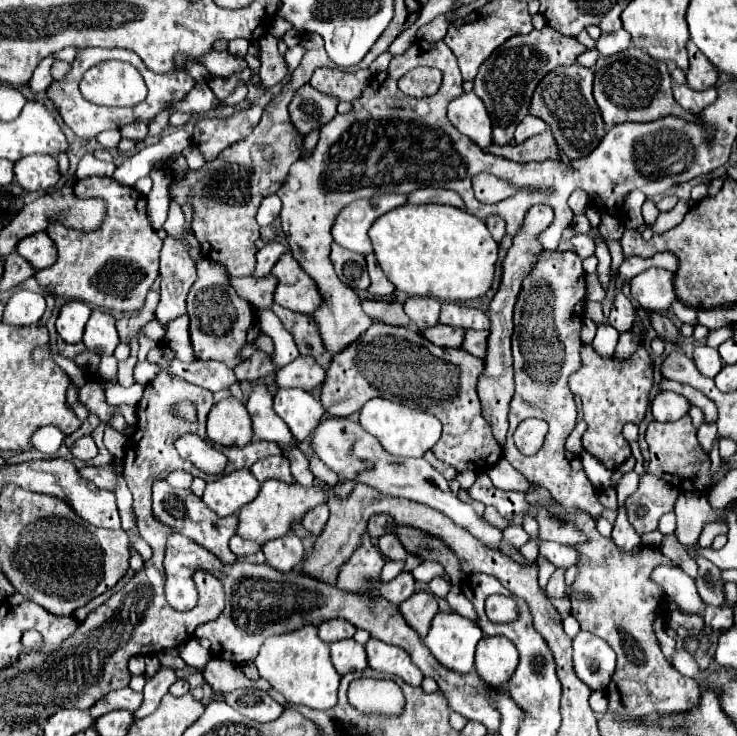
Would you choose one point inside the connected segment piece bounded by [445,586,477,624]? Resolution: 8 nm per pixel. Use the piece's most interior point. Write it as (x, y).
(457, 601)

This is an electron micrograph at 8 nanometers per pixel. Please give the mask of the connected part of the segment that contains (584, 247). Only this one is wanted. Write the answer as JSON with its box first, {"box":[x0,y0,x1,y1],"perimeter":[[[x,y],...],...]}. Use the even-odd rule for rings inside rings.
{"box":[573,234,595,258],"perimeter":[[[577,234],[573,238],[573,246],[575,246],[575,252],[581,256],[581,258],[587,258],[595,252],[595,244],[593,244],[593,238],[591,236],[581,236]]]}

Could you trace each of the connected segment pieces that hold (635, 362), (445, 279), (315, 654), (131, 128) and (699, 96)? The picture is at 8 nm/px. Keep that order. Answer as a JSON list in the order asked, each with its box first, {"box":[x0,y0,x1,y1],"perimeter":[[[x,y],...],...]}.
[{"box":[569,342,653,470],"perimeter":[[[643,342],[631,358],[625,360],[617,356],[601,356],[591,344],[585,344],[581,348],[581,360],[583,368],[569,378],[569,388],[581,398],[583,404],[583,420],[587,422],[583,448],[603,466],[617,470],[631,456],[631,446],[623,444],[621,430],[627,422],[641,424],[649,406],[649,392],[653,388],[653,360]]]},{"box":[369,204,499,302],"perimeter":[[[405,204],[373,222],[369,238],[387,280],[407,296],[427,296],[439,302],[469,302],[485,296],[493,284],[499,246],[491,238],[485,222],[461,208]]]},{"box":[255,624,341,712],"perimeter":[[[309,624],[297,632],[265,640],[259,656],[255,658],[255,666],[259,676],[265,678],[277,692],[281,692],[289,704],[301,704],[323,712],[329,712],[337,706],[337,688],[341,676],[331,664],[329,646],[317,636],[317,626]]]},{"box":[121,122,147,142],"perimeter":[[[145,122],[129,124],[129,126],[121,128],[121,136],[123,136],[123,138],[129,138],[129,140],[135,140],[135,142],[141,142],[141,140],[145,140],[145,136],[147,136],[147,124],[145,124]]]},{"box":[673,84,717,114],"perimeter":[[[675,84],[673,86],[673,96],[681,104],[681,108],[685,108],[687,112],[699,114],[701,110],[705,110],[717,98],[717,90],[715,88],[709,88],[709,90],[697,92],[697,90],[691,90],[689,86]]]}]

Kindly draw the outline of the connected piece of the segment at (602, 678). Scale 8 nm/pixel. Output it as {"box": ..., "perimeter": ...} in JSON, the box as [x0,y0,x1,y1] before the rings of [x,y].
{"box":[573,632,615,690],"perimeter":[[[579,632],[573,640],[573,664],[575,674],[591,688],[591,690],[607,690],[613,672],[615,672],[615,652],[609,648],[609,644],[589,632]]]}

